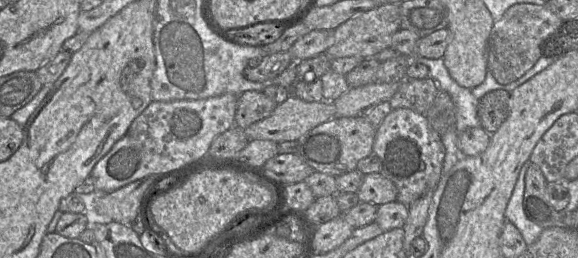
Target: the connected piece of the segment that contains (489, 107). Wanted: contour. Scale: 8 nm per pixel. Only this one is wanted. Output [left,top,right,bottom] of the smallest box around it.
[477,90,511,133]

